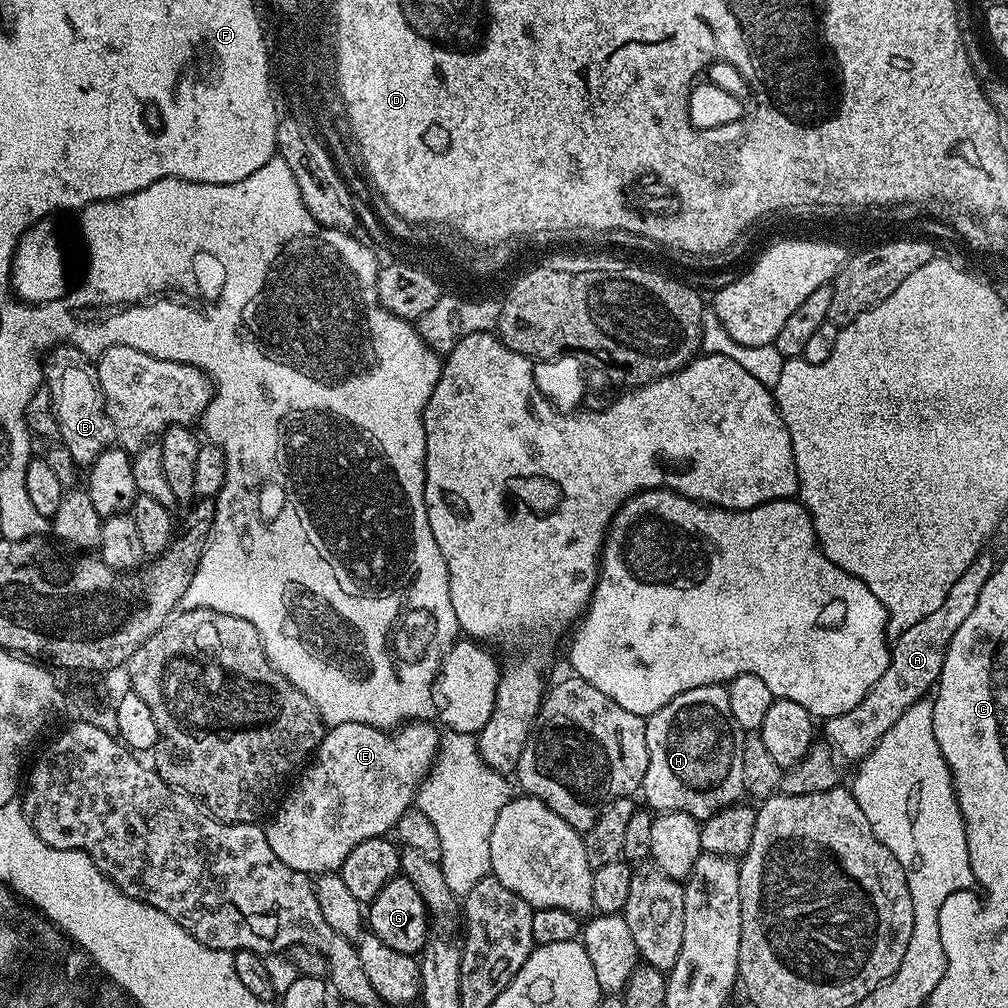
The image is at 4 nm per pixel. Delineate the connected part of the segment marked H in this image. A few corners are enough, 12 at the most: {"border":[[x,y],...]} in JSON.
{"border":[[724,684],[646,720],[649,809],[701,822],[745,795]]}

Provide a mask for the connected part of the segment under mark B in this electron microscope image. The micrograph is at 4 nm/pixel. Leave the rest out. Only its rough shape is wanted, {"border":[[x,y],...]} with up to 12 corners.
{"border":[[43,357],[59,443],[90,466],[118,440],[95,363]]}

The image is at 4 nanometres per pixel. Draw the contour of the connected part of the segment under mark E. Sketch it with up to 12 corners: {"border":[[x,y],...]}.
{"border":[[331,725],[267,821],[274,854],[339,873],[413,807],[437,725]]}

